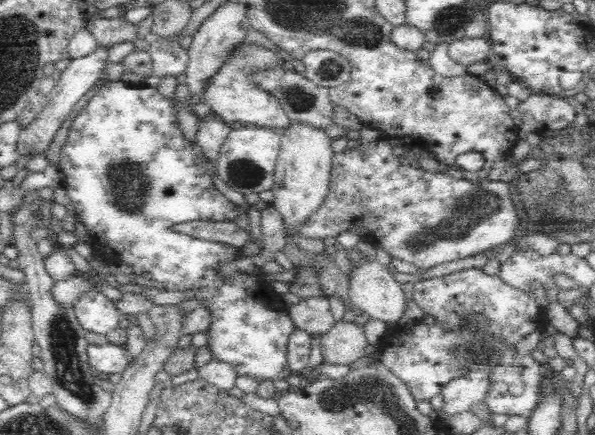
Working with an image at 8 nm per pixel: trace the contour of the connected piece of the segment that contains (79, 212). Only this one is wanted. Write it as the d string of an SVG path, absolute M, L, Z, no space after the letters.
M105 80L100 84L95 95L88 101L88 103L76 114L76 117L71 123L67 134L67 140L61 147L60 152L60 170L65 175L65 182L63 186L67 190L67 194L71 199L71 203L75 206L74 211L76 217L81 221L85 227L90 231L90 235L101 242L101 244L110 248L119 256L119 261L125 263L133 269L135 274L139 277L156 280L161 284L164 284L164 288L169 290L185 290L185 288L194 288L196 290L196 298L201 298L203 300L202 306L208 308L211 313L211 326L209 326L209 348L211 348L212 356L220 359L221 362L228 362L238 374L246 374L247 376L252 376L259 380L279 380L281 378L287 378L291 376L292 370L287 367L287 355L286 343L288 342L289 336L295 331L295 326L290 320L289 313L287 313L287 308L283 304L283 300L279 296L267 296L269 294L269 288L267 286L267 281L263 280L266 274L261 274L261 269L257 269L253 272L247 272L247 274L239 274L239 278L222 278L216 274L216 269L218 268L218 263L221 265L226 261L231 261L236 259L236 251L230 245L212 242L209 240L200 240L199 238L192 238L191 236L186 236L185 234L177 234L172 230L175 224L180 224L181 222L190 222L193 220L211 220L211 221L221 221L229 222L235 220L243 211L241 206L233 205L233 202L229 201L223 193L217 190L212 182L212 177L207 173L205 162L203 162L198 156L198 151L196 147L193 146L193 142L189 141L183 135L183 131L179 126L179 121L177 121L177 109L176 105L180 105L189 112L191 108L188 109L187 102L182 102L178 98L166 98L157 90L157 86L153 86L150 82L145 82L141 85L134 85L126 83L125 81L107 81Z

